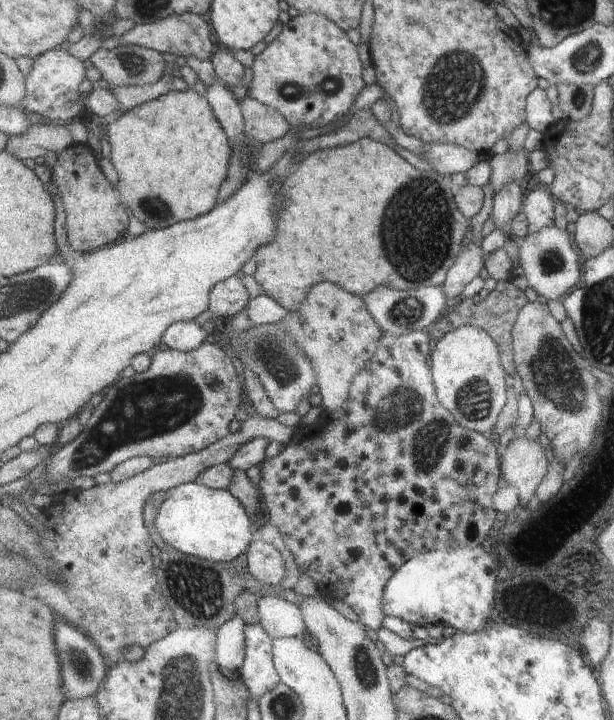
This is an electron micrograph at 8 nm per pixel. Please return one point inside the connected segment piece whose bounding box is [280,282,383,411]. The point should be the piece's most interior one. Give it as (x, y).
(336, 330)

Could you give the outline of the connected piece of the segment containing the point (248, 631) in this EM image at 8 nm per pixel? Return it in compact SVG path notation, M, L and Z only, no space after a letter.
M247 623L244 634L246 660L241 676L253 698L259 701L281 683L279 672L274 664L274 639L261 624Z

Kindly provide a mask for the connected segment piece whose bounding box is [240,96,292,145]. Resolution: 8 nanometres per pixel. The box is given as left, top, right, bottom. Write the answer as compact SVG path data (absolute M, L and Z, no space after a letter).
M250 96L240 103L240 108L246 123L246 134L263 145L281 140L292 128L277 110Z

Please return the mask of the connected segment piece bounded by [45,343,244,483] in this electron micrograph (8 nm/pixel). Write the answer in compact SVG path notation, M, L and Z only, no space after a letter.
M204 343L189 353L160 348L152 354L152 368L129 378L122 377L107 388L102 394L103 400L94 408L79 437L55 448L46 459L47 480L56 483L59 478L92 478L102 472L111 475L119 464L136 457L185 457L203 451L230 434L235 412L241 407L241 390L244 391L243 380L235 362L219 346Z

